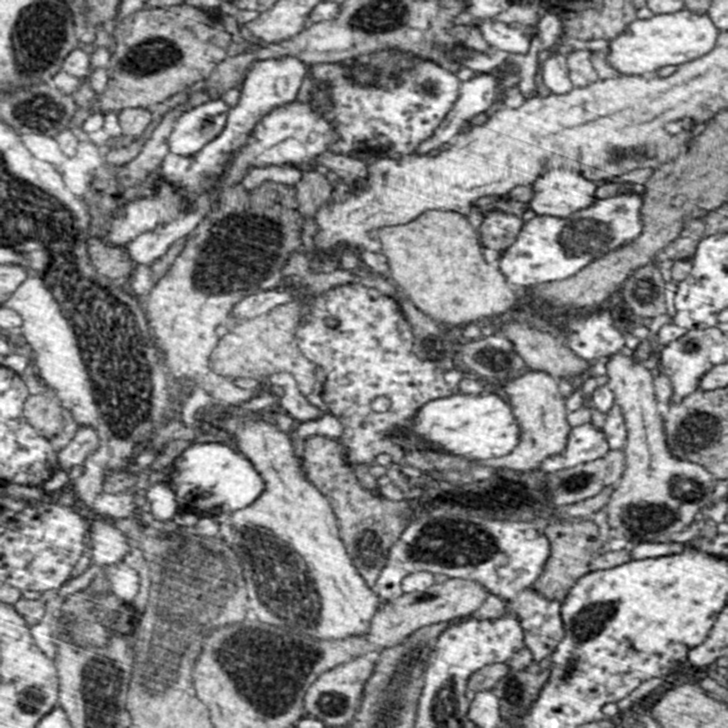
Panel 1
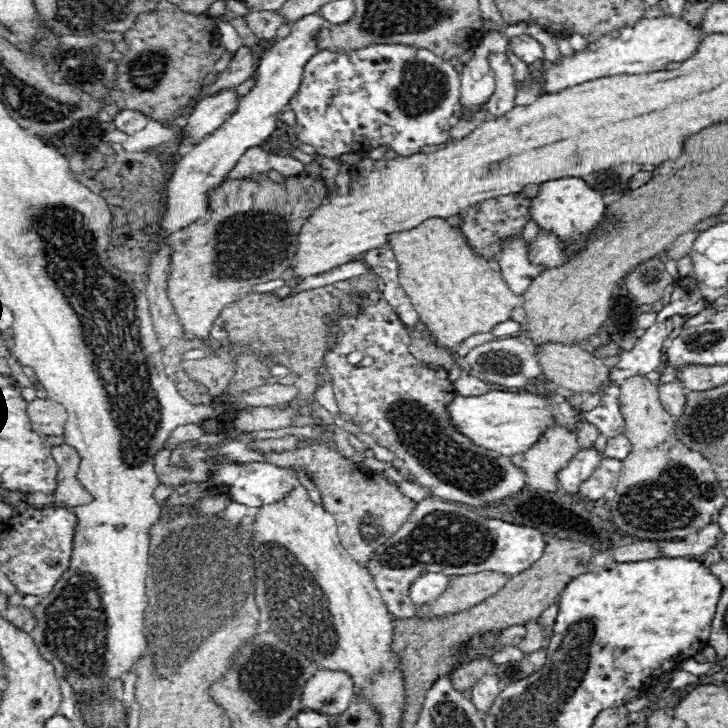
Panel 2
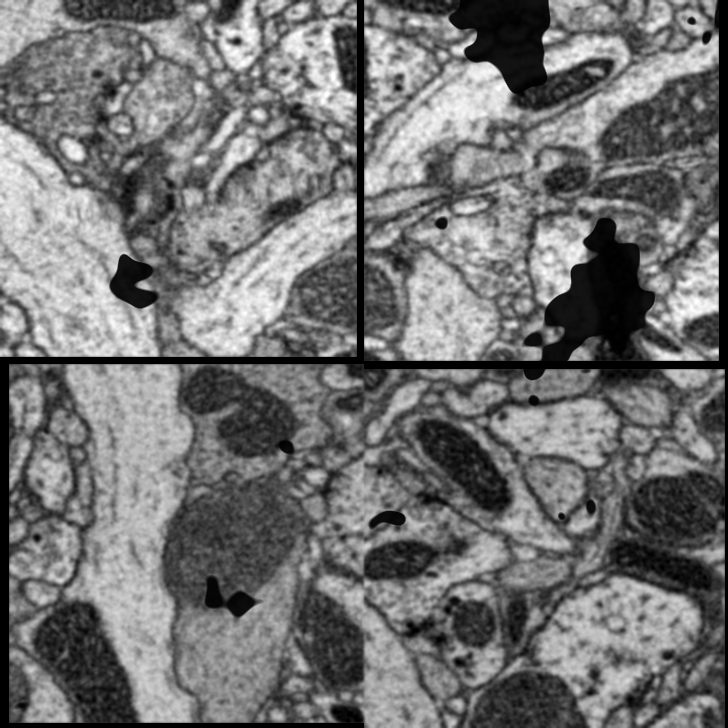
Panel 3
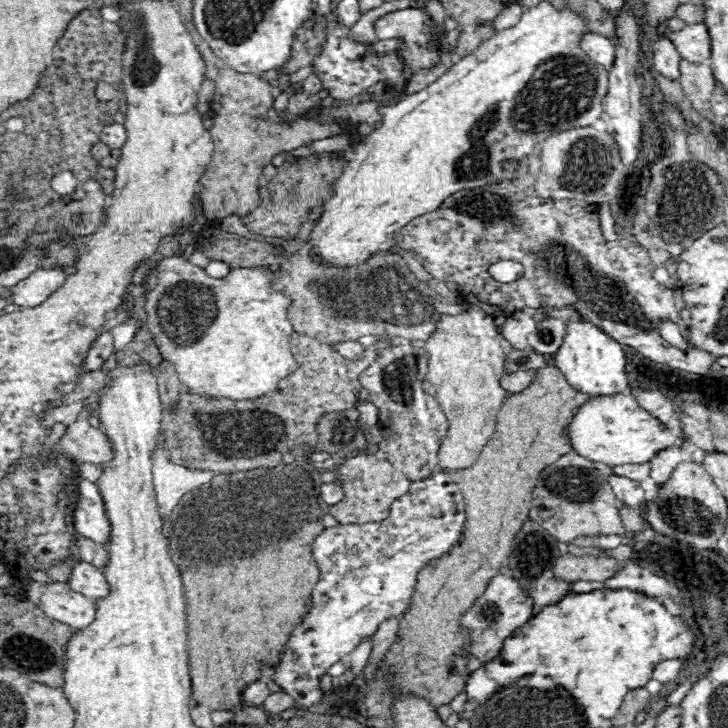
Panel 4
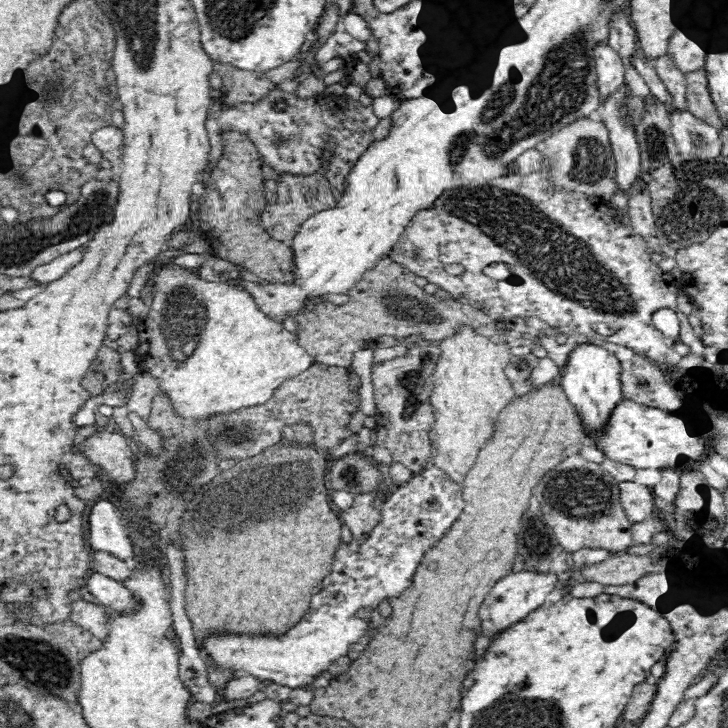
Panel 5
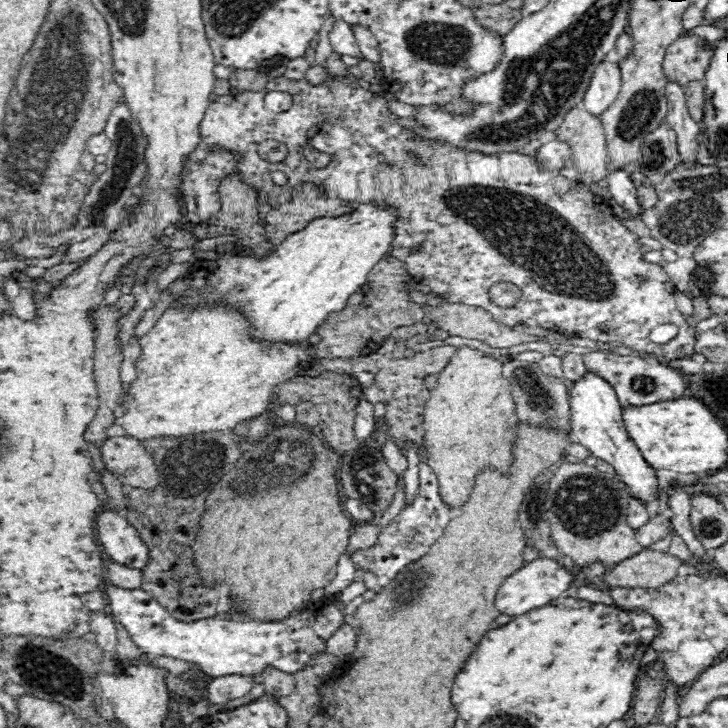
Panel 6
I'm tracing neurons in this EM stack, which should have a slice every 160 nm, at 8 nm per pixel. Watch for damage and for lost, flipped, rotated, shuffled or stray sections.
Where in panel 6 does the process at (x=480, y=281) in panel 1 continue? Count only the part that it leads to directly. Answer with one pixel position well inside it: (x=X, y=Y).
(x=472, y=423)

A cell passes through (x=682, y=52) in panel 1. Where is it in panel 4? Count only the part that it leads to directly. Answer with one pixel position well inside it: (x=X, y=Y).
(x=532, y=81)

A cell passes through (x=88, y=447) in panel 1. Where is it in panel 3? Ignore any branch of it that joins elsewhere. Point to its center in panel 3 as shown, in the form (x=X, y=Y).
(x=78, y=513)

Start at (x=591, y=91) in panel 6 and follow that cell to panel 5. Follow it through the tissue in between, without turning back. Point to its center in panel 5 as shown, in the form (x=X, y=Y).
(x=610, y=69)

